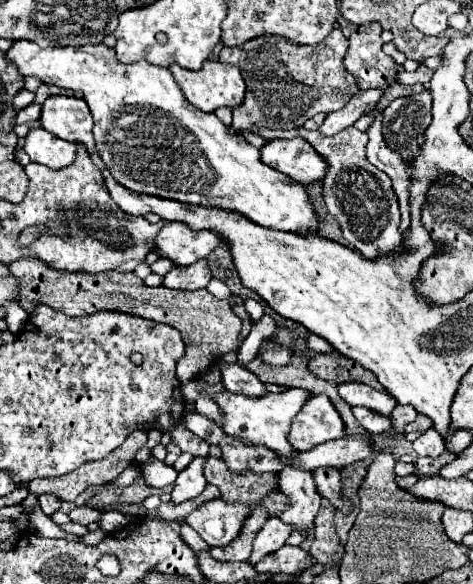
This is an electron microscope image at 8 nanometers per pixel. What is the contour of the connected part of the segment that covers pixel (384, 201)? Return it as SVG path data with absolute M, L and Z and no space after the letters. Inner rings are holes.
M354 125L332 137L324 137L318 131L308 131L304 127L285 131L255 127L252 131L268 140L292 139L302 135L322 157L326 157L326 161L330 163L328 175L322 181L322 195L326 207L330 215L336 217L336 221L340 223L344 239L358 251L362 251L366 259L374 259L378 255L386 255L390 251L400 249L402 235L398 233L398 221L402 217L398 209L398 199L394 197L390 177L386 177L386 173L382 173L366 159L364 147L368 143L368 137L364 131L358 131Z

